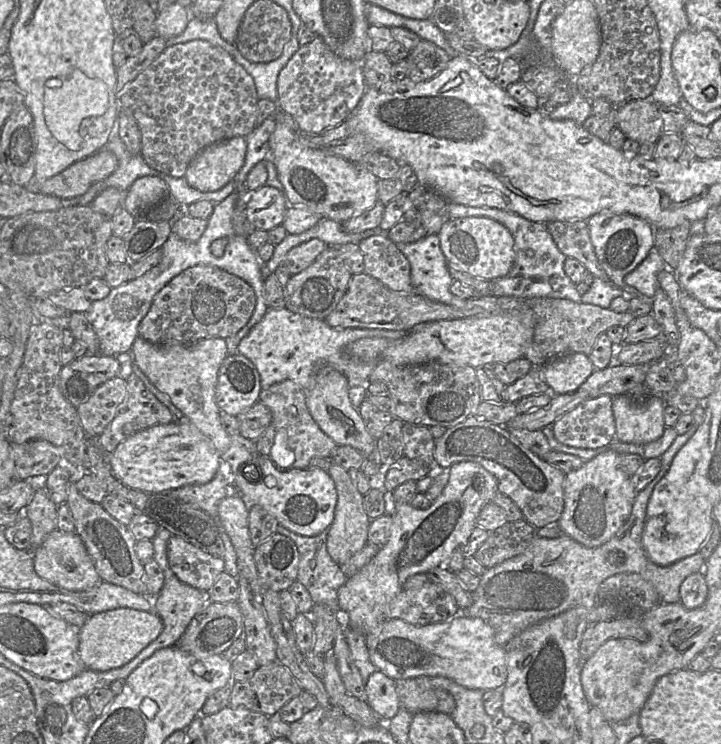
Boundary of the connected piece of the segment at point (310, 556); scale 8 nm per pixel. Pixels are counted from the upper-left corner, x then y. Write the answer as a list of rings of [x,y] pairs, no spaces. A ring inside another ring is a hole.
[[[279,524],[276,533],[289,537],[296,544],[299,552],[299,569],[296,580],[305,586],[313,603],[327,604],[333,610],[339,610],[338,589],[344,585],[349,577],[341,571],[339,565],[332,560],[328,553],[329,528],[316,536],[308,537],[294,533]]]

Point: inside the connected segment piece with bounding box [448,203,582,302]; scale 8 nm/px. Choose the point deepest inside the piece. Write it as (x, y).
(538, 271)

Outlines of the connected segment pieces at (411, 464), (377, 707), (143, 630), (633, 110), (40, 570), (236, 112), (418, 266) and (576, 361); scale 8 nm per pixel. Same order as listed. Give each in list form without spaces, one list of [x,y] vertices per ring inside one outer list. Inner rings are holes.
[[[403,456],[393,463],[384,475],[384,488],[386,491],[394,492],[401,484],[407,481],[418,481],[427,476],[431,470],[431,465],[426,461]]]
[[[378,669],[369,676],[365,692],[368,704],[382,721],[392,719],[401,709],[395,680]]]
[[[117,608],[92,614],[79,630],[79,656],[89,670],[104,672],[119,668],[134,659],[162,630],[162,620],[153,611]]]
[[[651,97],[616,107],[615,121],[627,138],[640,145],[645,142],[657,143],[663,134],[663,120]]]
[[[54,530],[33,553],[34,568],[42,579],[67,590],[86,591],[102,580],[78,534]]]
[[[192,40],[186,43],[168,46],[145,70],[143,70],[122,92],[119,99],[120,109],[132,116],[141,131],[141,156],[153,169],[169,176],[181,178],[194,157],[205,147],[237,136],[246,137],[255,128],[258,96],[253,78],[221,47],[206,40]]]
[[[436,234],[413,243],[397,243],[397,246],[410,263],[411,282],[416,293],[452,306],[465,305],[467,300],[450,291],[454,279]]]
[[[571,353],[544,364],[541,371],[552,394],[568,394],[577,391],[595,368],[586,354]]]

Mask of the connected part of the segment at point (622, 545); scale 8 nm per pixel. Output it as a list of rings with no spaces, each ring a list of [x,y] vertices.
[[[692,426],[685,434],[678,435],[673,427],[665,427],[659,439],[644,445],[643,458],[660,458],[661,469],[653,481],[637,493],[629,518],[608,542],[588,548],[565,534],[558,538],[536,537],[522,554],[486,569],[480,576],[479,586],[472,592],[472,605],[464,611],[460,610],[460,614],[483,619],[494,630],[496,643],[504,647],[520,632],[536,623],[576,607],[594,607],[599,601],[601,583],[616,574],[636,573],[654,587],[660,602],[680,602],[682,582],[689,575],[701,572],[705,559],[697,552],[669,566],[659,566],[648,558],[642,534],[648,501],[655,486],[697,428]]]

